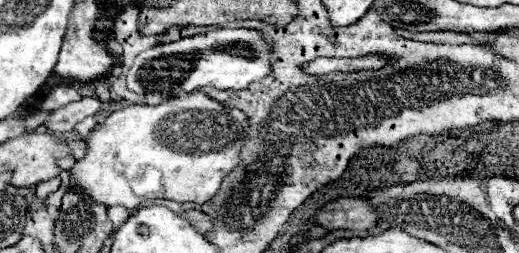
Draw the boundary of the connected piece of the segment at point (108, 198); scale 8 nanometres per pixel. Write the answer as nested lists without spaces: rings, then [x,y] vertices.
[[[184,93],[180,97],[174,97],[174,99],[168,99],[168,101],[162,101],[154,107],[150,105],[126,105],[122,109],[116,109],[112,111],[102,123],[98,123],[90,133],[88,137],[84,139],[86,141],[86,155],[82,159],[76,161],[76,165],[68,171],[70,173],[70,189],[80,189],[84,191],[84,195],[88,195],[94,203],[100,203],[100,205],[106,205],[106,207],[112,207],[112,205],[122,205],[126,209],[136,209],[140,203],[148,201],[148,199],[156,199],[156,197],[164,197],[164,199],[174,199],[174,201],[194,201],[194,203],[206,203],[208,199],[212,199],[212,195],[216,195],[216,191],[220,189],[220,179],[224,175],[228,175],[228,171],[232,171],[232,167],[236,167],[236,163],[240,163],[238,159],[238,153],[240,153],[240,147],[244,145],[244,137],[246,137],[246,127],[248,127],[248,121],[246,121],[246,115],[242,111],[236,111],[236,109],[228,109],[224,107],[222,103],[210,99],[208,95],[204,93]]]

